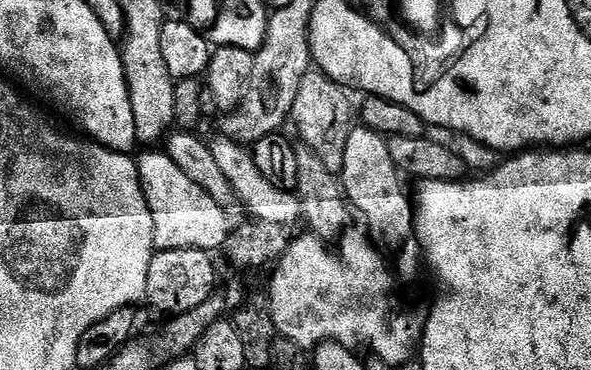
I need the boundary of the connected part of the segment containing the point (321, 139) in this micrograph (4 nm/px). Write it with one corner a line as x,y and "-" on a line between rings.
313,69
303,77
291,114
292,124
295,123
302,144
310,148
323,161
328,171
336,175
342,174
347,139
353,127
346,96
348,94
342,86
330,80
320,70

